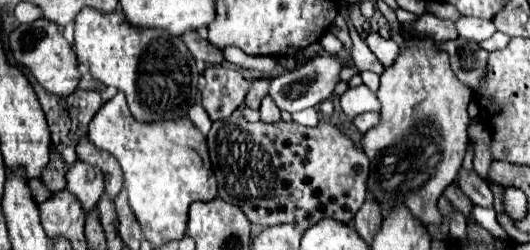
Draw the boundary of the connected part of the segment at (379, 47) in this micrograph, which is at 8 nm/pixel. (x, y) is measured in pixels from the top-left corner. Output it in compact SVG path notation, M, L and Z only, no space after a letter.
M370 32L366 38L366 44L370 46L370 50L374 52L374 56L384 64L384 66L392 66L394 60L400 54L400 48L394 40L384 40L378 32Z

